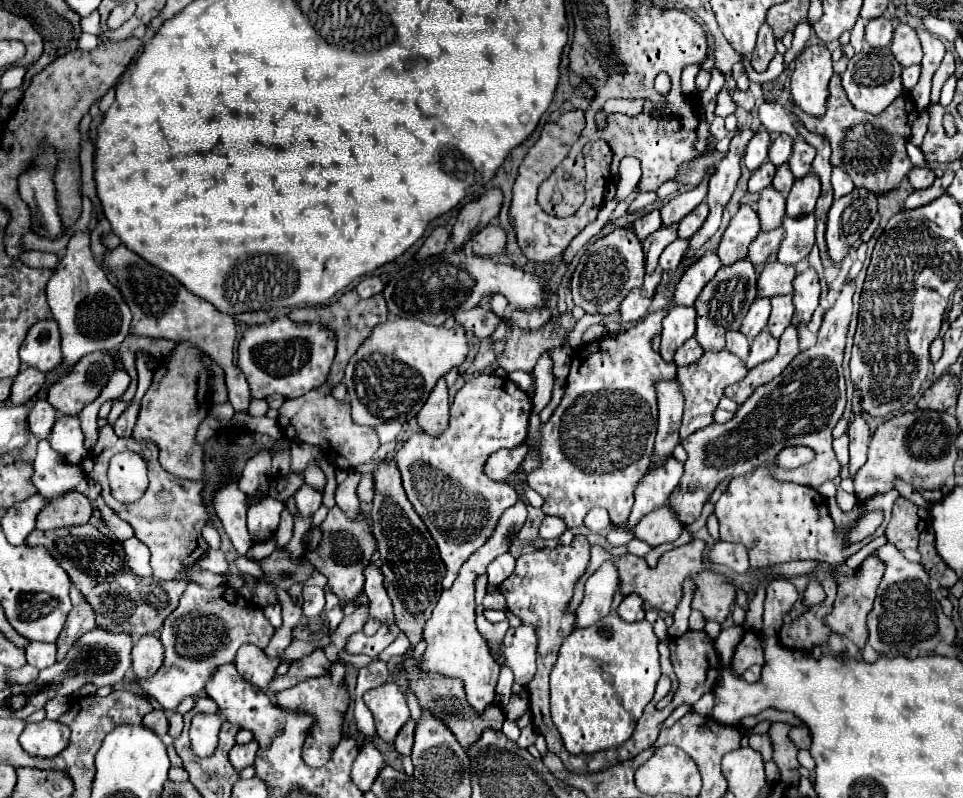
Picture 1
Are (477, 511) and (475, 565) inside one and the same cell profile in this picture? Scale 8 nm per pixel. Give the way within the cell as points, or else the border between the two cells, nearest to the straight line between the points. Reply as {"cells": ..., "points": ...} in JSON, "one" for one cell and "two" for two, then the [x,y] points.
{"cells":"two","points":[[454,583],[464,562],[481,545],[484,545],[484,542],[492,535],[497,521],[505,510]]}

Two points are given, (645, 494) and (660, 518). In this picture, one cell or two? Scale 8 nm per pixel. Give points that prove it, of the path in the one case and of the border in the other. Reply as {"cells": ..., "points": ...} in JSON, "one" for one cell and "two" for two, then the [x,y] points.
{"cells":"two","points":[[628,528],[634,527],[644,516],[647,516],[650,512],[653,512],[654,510],[656,510],[656,508],[668,504]]}

